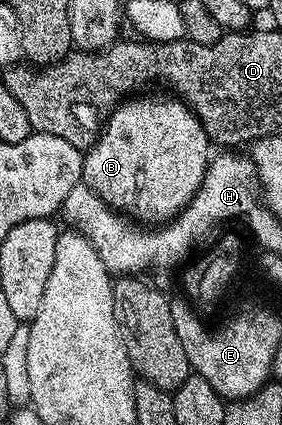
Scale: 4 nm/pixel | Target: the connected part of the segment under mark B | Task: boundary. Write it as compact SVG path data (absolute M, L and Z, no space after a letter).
M178 99L172 101L124 100L116 105L95 138L94 145L86 150L83 159L82 184L88 185L112 209L140 223L166 223L185 206L203 185L213 142L207 137L205 127L197 115Z

